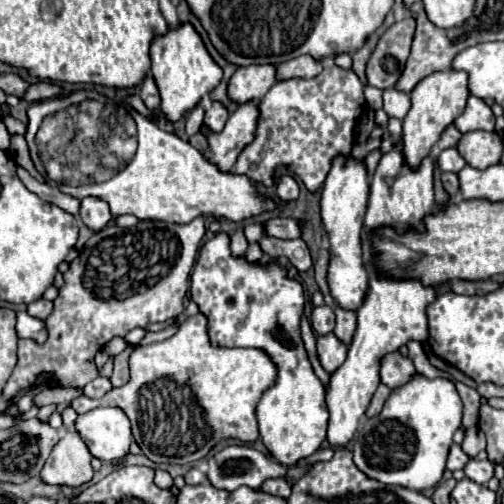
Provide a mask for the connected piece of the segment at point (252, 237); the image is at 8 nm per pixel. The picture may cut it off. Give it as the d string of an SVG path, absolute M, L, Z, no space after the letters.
M249 224L249 226L245 226L243 234L245 234L245 238L247 238L247 242L249 242L249 244L259 242L259 240L265 236L265 232L263 232L263 226L261 226L261 224Z

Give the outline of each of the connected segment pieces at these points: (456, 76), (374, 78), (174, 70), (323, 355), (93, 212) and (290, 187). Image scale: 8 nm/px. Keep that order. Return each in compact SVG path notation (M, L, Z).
M449 68L443 72L433 72L413 88L411 108L403 120L403 146L405 146L405 158L409 166L417 166L429 154L431 146L439 140L441 132L449 124L453 124L453 120L463 112L469 98L467 80L469 74Z
M405 18L389 26L385 34L379 36L375 50L367 60L367 82L371 86L385 90L397 82L409 56L413 32L415 20Z
M183 22L177 28L169 30L165 36L157 36L151 44L151 72L161 92L161 112L171 122L177 122L185 112L193 110L193 106L211 92L223 78L223 70L209 56L201 36L197 30Z
M333 332L317 336L317 352L319 352L319 362L325 368L325 372L333 372L345 362L347 356L347 344L341 342Z
M83 198L81 200L81 220L85 222L85 226L89 226L91 230L101 230L111 222L111 210L109 204L101 198Z
M289 174L279 176L279 180L277 180L277 196L283 202L295 200L299 196L299 184L297 184L297 180L293 176L289 176Z

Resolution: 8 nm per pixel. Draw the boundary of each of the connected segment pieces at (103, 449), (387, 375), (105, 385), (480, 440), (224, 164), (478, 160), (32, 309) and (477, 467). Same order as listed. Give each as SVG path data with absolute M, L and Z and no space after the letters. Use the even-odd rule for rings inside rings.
M95 408L77 418L75 430L85 440L89 452L103 462L119 460L129 454L133 432L123 410Z
M389 352L385 354L385 358L381 358L381 382L391 390L411 380L413 374L415 366L411 358L403 356L401 352Z
M97 376L93 382L89 382L85 388L83 388L83 392L85 392L85 396L89 396L89 398L101 398L105 392L109 392L113 386L111 386L111 380L109 378L105 378L105 376Z
M474 426L465 429L465 436L461 447L469 457L474 457L482 450L485 450L486 445L486 437L478 427Z
M259 100L257 102L245 102L241 104L227 120L225 128L221 132L211 132L205 124L201 126L201 134L207 138L207 144L213 150L211 162L215 162L221 170L231 170L237 162L241 150L253 142L257 132L261 110Z
M473 130L473 132L461 136L461 142L457 144L457 150L467 160L467 164L483 170L483 168L487 168L491 164L497 164L501 160L503 142L497 136L497 132Z
M39 298L37 302L31 302L31 304L29 304L27 312L29 312L31 316L35 316L35 318L45 320L45 318L53 312L53 302L51 302L51 300L45 300L45 298Z
M469 460L465 464L465 476L477 484L487 484L487 480L493 476L493 464L491 462L481 462L481 460Z

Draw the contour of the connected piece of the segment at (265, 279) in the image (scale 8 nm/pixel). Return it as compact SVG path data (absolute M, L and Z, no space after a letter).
M219 232L215 234L213 240L205 242L205 246L201 248L199 260L191 274L189 292L191 292L191 300L197 302L199 310L209 318L209 336L213 344L261 348L277 364L279 368L277 382L261 396L257 404L261 440L271 452L271 456L283 466L293 466L299 460L315 454L327 436L329 412L325 406L325 388L311 368L311 362L307 358L307 352L303 348L303 340L299 334L299 318L303 314L303 304L305 304L301 284L295 280L289 280L285 270L275 262L271 262L269 266L259 266L259 264L247 264L243 258L233 258L229 252L229 236Z

